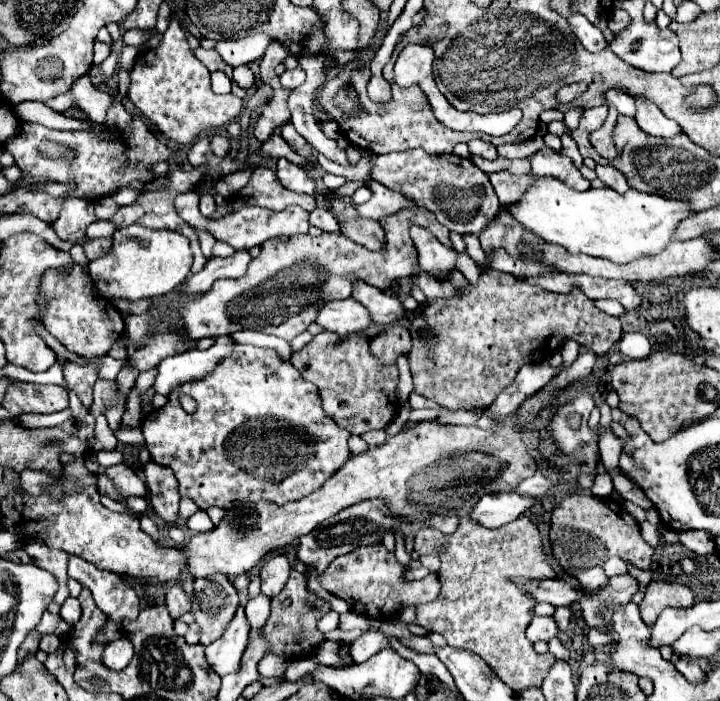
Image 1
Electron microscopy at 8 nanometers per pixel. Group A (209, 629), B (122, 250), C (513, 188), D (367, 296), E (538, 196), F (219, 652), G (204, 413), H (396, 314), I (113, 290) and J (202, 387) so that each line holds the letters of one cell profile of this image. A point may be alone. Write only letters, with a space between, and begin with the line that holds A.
A
B I
C
D H
E
F
G J

